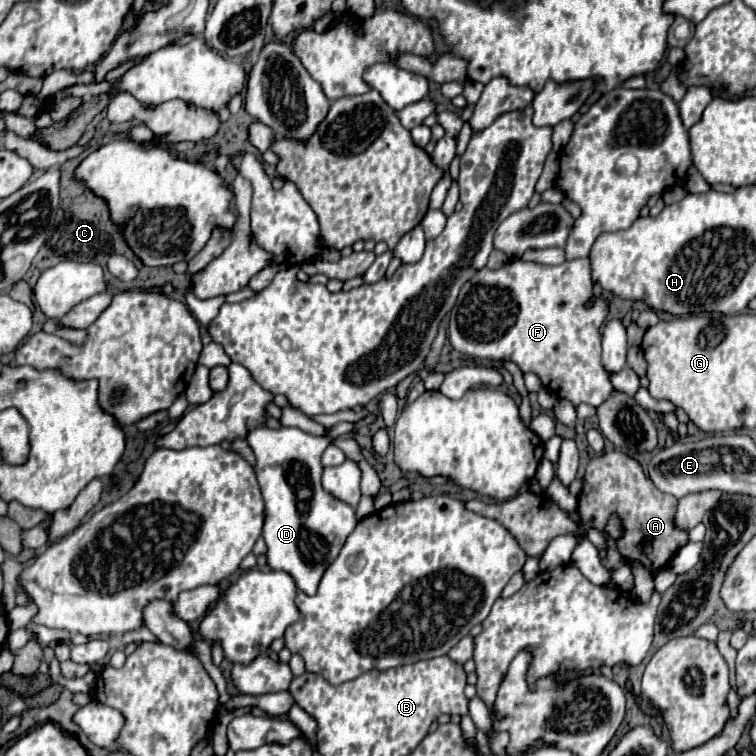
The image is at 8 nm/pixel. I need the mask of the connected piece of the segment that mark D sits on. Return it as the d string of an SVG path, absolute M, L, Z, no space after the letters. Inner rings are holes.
M340 422L326 430L326 434L316 436L300 428L256 428L248 434L248 444L256 454L256 476L262 496L264 496L264 530L262 536L268 546L268 566L272 570L288 572L296 586L314 594L318 582L338 556L346 542L346 536L358 524L356 510L342 500L336 500L322 488L322 464L320 456L324 448L334 440L334 436L344 436L352 432L354 424Z

